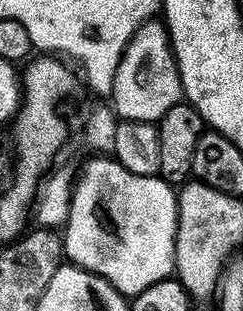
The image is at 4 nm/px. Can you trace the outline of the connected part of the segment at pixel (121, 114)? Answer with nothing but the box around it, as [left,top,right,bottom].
[110,20,181,123]

